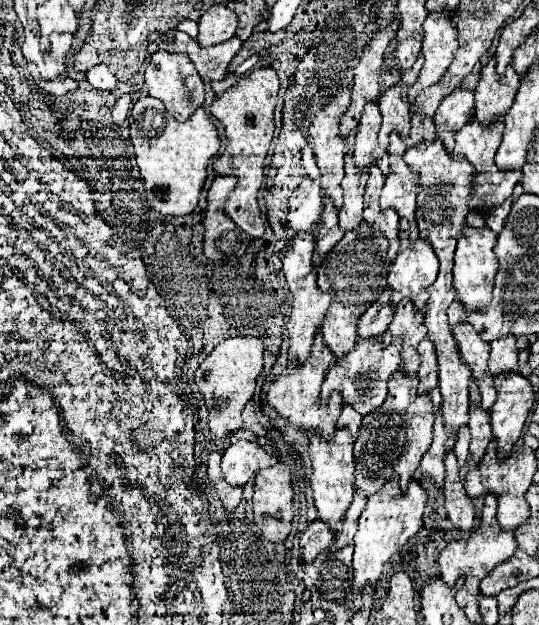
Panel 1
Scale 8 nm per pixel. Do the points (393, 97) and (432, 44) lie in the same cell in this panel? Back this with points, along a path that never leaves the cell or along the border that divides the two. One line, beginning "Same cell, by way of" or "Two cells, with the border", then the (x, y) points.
Two cells, with the border (412, 105), (409, 103), (408, 100), (408, 90), (415, 84), (415, 81), (418, 79), (420, 70), (424, 65), (425, 60), (424, 57), (421, 55)

